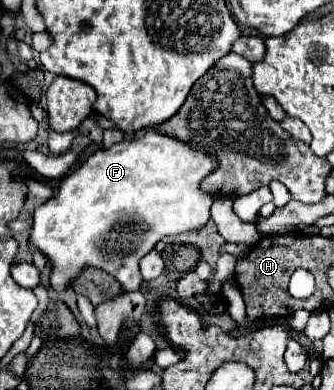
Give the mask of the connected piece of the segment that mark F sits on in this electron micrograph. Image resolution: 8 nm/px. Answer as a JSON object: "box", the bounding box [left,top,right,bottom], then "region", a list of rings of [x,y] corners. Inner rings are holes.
{"box":[30,132,216,292],"region":[[[148,132],[142,140],[122,140],[120,144],[114,144],[112,148],[108,150],[98,150],[96,154],[92,154],[76,172],[68,174],[62,178],[60,182],[60,190],[54,198],[50,198],[46,204],[42,204],[36,212],[34,212],[34,226],[32,226],[32,232],[30,232],[30,244],[34,248],[38,248],[40,252],[44,252],[50,260],[52,260],[52,276],[50,276],[50,284],[54,290],[64,290],[68,284],[72,284],[72,280],[78,276],[78,272],[86,266],[96,266],[96,268],[102,268],[106,270],[108,274],[112,274],[116,280],[120,280],[120,286],[126,290],[126,292],[134,292],[134,290],[140,290],[142,286],[142,276],[140,276],[140,270],[138,270],[138,262],[142,256],[146,256],[160,238],[168,236],[168,234],[178,234],[178,232],[186,232],[186,230],[196,230],[196,228],[202,228],[208,218],[210,218],[210,206],[214,202],[214,196],[210,194],[204,194],[200,192],[200,180],[212,172],[216,168],[216,162],[212,158],[208,158],[204,152],[176,140],[176,138],[170,138],[170,136],[162,136],[162,134],[156,134],[156,132]],[[126,228],[130,228],[130,234],[138,236],[138,238],[126,238]]]}

